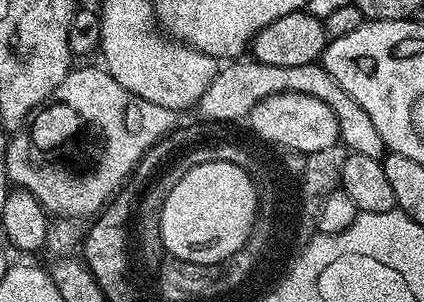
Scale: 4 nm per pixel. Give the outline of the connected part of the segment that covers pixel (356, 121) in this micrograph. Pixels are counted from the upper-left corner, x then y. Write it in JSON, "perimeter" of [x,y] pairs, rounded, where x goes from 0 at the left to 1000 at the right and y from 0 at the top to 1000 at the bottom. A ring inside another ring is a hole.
{"perimeter":[[[557,192],[531,209],[517,245],[495,272],[495,298],[476,311],[467,348],[474,371],[491,397],[568,397],[583,387],[604,348],[634,331],[639,318],[667,318],[684,305],[698,305],[708,318],[738,318],[759,325],[778,364],[788,364],[788,391],[797,391],[797,430],[802,464],[823,503],[863,510],[863,523],[882,523],[903,533],[910,493],[901,470],[901,444],[882,421],[882,401],[873,377],[788,272],[788,258],[764,225],[762,209],[748,205],[722,219],[637,219],[592,192]]]}

